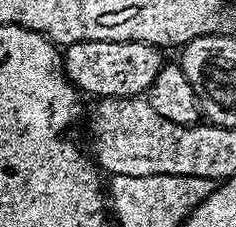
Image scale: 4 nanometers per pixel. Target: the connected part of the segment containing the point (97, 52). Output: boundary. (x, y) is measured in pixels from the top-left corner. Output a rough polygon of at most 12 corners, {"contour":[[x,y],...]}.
{"contour":[[83,40],[64,48],[64,76],[92,98],[146,94],[159,46]]}

